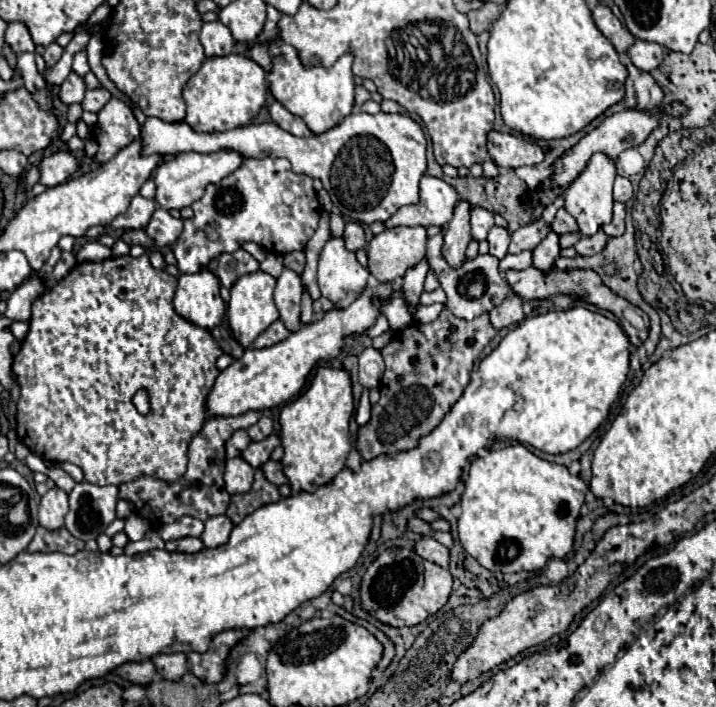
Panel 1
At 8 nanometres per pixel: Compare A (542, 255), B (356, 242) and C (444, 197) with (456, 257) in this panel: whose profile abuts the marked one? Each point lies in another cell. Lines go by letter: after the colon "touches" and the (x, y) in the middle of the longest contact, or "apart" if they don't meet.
A: apart
B: apart
C: touches (453, 213)

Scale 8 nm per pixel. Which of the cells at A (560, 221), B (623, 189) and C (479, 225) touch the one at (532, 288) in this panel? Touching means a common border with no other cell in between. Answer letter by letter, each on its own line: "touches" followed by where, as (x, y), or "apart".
A: apart
B: apart
C: apart

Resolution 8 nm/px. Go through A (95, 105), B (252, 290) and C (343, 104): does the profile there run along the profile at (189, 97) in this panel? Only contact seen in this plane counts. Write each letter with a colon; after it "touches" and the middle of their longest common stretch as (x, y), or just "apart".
A: apart
B: apart
C: touches (267, 82)

